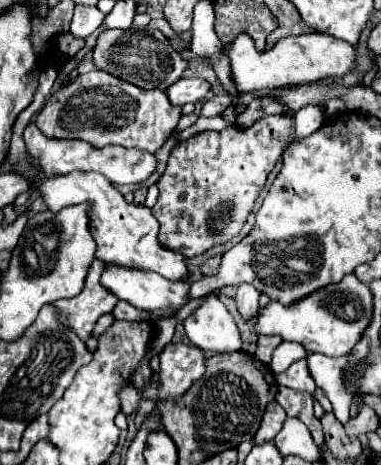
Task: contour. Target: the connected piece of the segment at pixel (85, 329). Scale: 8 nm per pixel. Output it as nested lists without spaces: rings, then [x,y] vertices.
[[[94,260],[88,276],[86,276],[86,284],[82,294],[78,294],[78,298],[70,298],[70,300],[58,300],[54,302],[54,310],[60,318],[60,322],[74,332],[82,342],[86,342],[92,334],[92,328],[96,324],[96,320],[102,314],[108,314],[118,300],[114,300],[114,296],[108,290],[102,290],[98,278],[102,274],[102,262]]]

